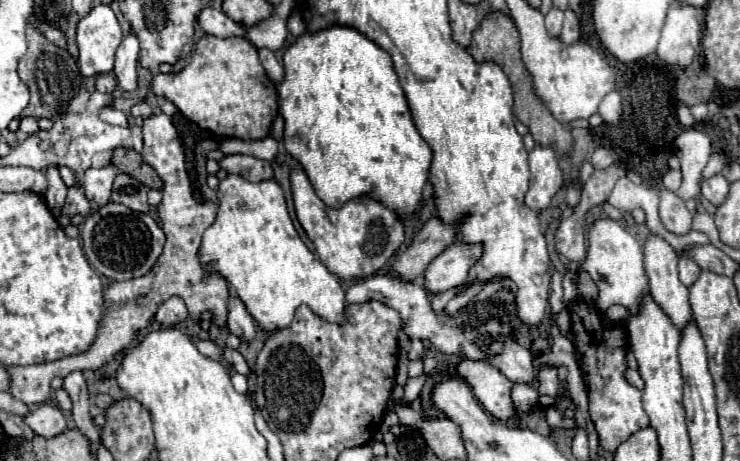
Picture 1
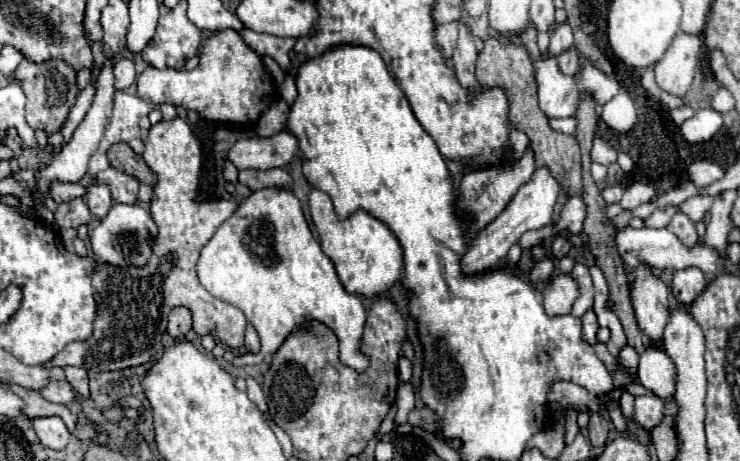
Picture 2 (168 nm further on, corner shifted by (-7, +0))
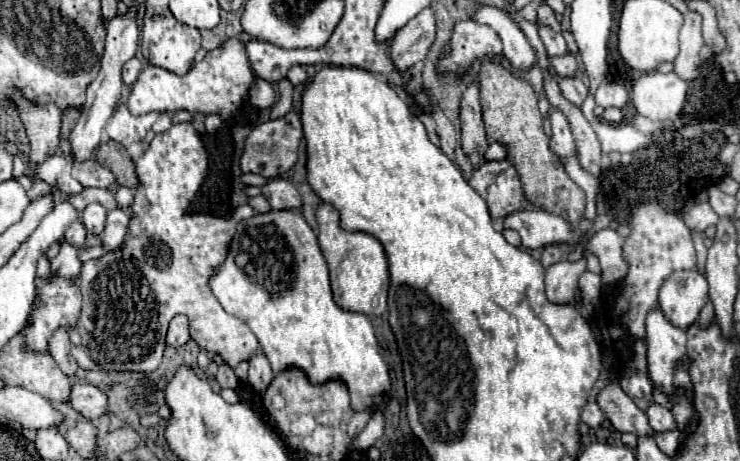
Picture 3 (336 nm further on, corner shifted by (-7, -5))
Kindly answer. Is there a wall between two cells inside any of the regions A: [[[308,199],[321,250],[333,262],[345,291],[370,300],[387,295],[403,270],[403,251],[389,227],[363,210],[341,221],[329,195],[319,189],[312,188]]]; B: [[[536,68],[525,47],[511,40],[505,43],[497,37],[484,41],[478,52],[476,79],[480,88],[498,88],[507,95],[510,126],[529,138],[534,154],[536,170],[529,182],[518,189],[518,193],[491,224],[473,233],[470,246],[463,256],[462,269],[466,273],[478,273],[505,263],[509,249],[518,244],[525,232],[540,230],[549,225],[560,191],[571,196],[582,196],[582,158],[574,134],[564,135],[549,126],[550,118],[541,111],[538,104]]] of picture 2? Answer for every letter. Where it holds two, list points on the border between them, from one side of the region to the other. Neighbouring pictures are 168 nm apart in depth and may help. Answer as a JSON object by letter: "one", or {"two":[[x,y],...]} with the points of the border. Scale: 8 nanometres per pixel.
{"A":"one","B":{"two":[[536,169],[546,167],[561,190]]}}

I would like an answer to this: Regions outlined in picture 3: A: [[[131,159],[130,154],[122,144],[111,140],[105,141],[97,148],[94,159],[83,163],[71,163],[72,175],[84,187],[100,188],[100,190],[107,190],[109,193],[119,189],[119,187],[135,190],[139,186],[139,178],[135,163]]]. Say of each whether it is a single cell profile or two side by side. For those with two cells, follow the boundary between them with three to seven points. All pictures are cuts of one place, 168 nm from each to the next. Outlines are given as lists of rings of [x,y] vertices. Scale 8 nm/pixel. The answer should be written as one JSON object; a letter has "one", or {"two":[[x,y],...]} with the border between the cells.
{"A":{"two":[[95,158],[112,173],[120,186]]}}

